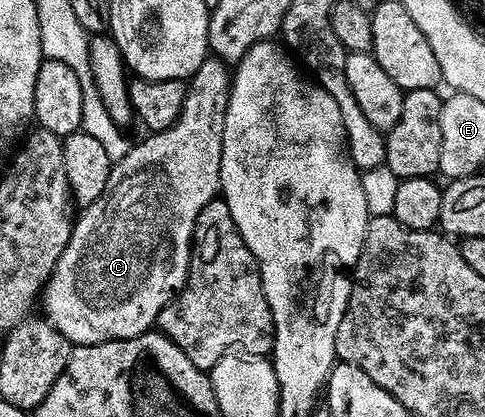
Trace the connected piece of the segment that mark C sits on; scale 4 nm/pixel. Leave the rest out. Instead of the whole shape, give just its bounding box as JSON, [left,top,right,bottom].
[43,57,233,345]

